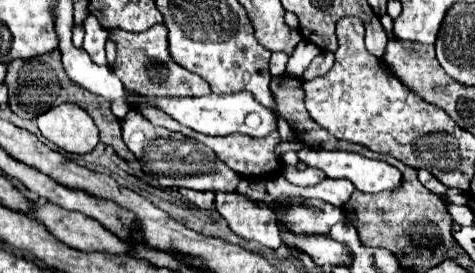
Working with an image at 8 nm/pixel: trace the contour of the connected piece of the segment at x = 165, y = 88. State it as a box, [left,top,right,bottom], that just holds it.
[110,24,210,100]

